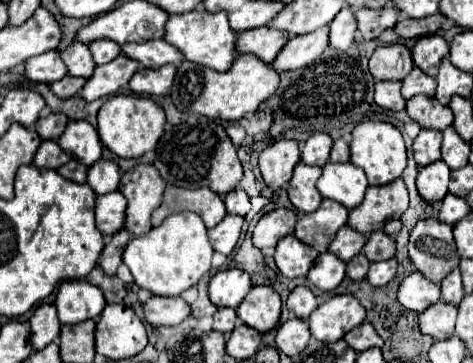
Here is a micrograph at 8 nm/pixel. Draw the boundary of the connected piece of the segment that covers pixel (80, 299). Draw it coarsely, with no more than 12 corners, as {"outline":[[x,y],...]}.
{"outline":[[86,280],[58,286],[62,324],[96,318],[106,302]]}

